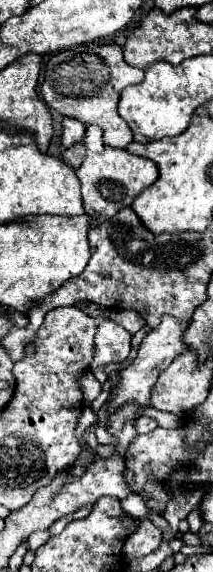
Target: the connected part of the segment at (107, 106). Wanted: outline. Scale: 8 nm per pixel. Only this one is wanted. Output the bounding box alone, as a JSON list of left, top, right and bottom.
[42,44,144,148]

